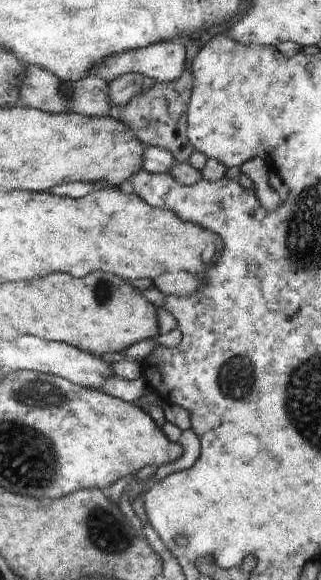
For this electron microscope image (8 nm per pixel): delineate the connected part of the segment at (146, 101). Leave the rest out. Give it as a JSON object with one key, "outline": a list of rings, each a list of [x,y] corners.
{"outline":[[[186,68],[178,80],[154,83],[146,93],[132,97],[120,107],[115,118],[132,129],[138,141],[145,146],[168,150],[177,161],[187,161],[194,148],[187,140],[187,110],[192,96],[192,83],[192,73],[190,68]]]}

